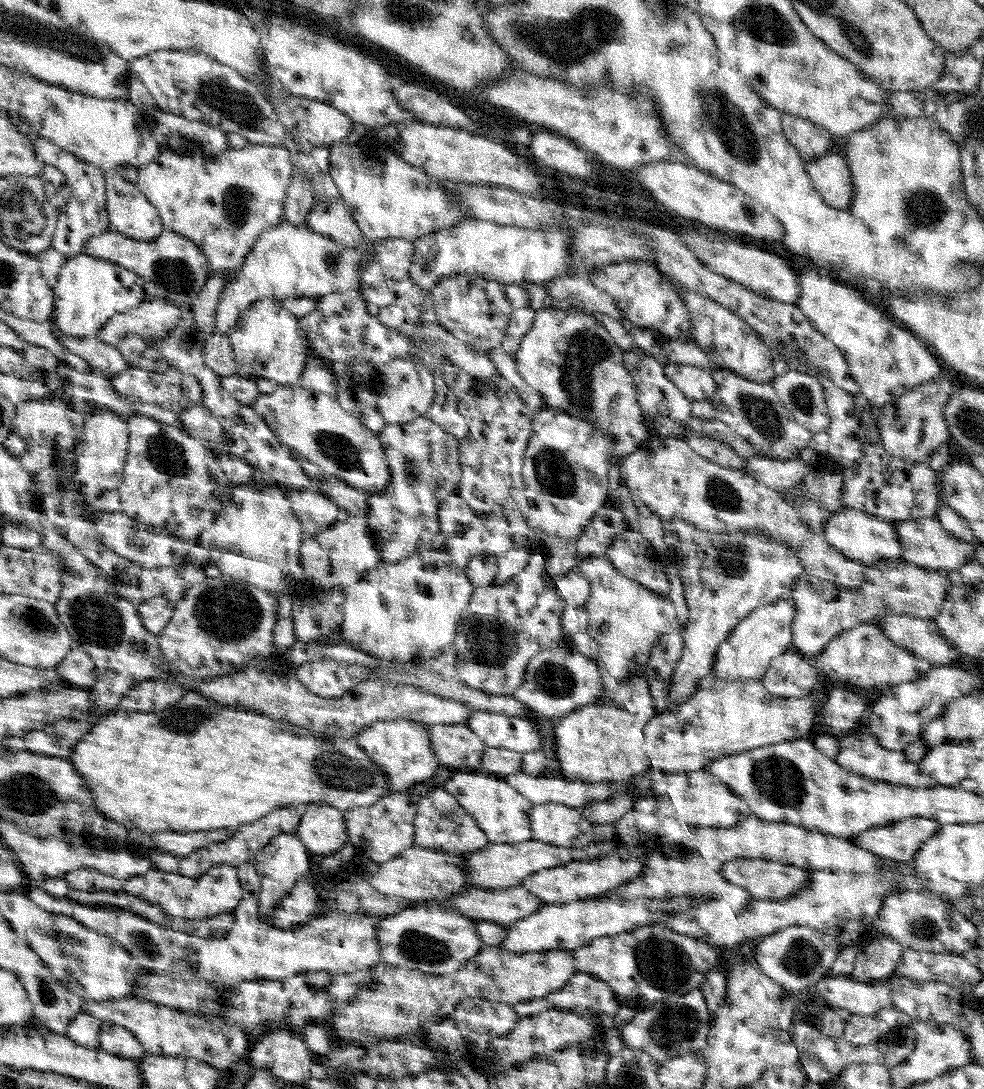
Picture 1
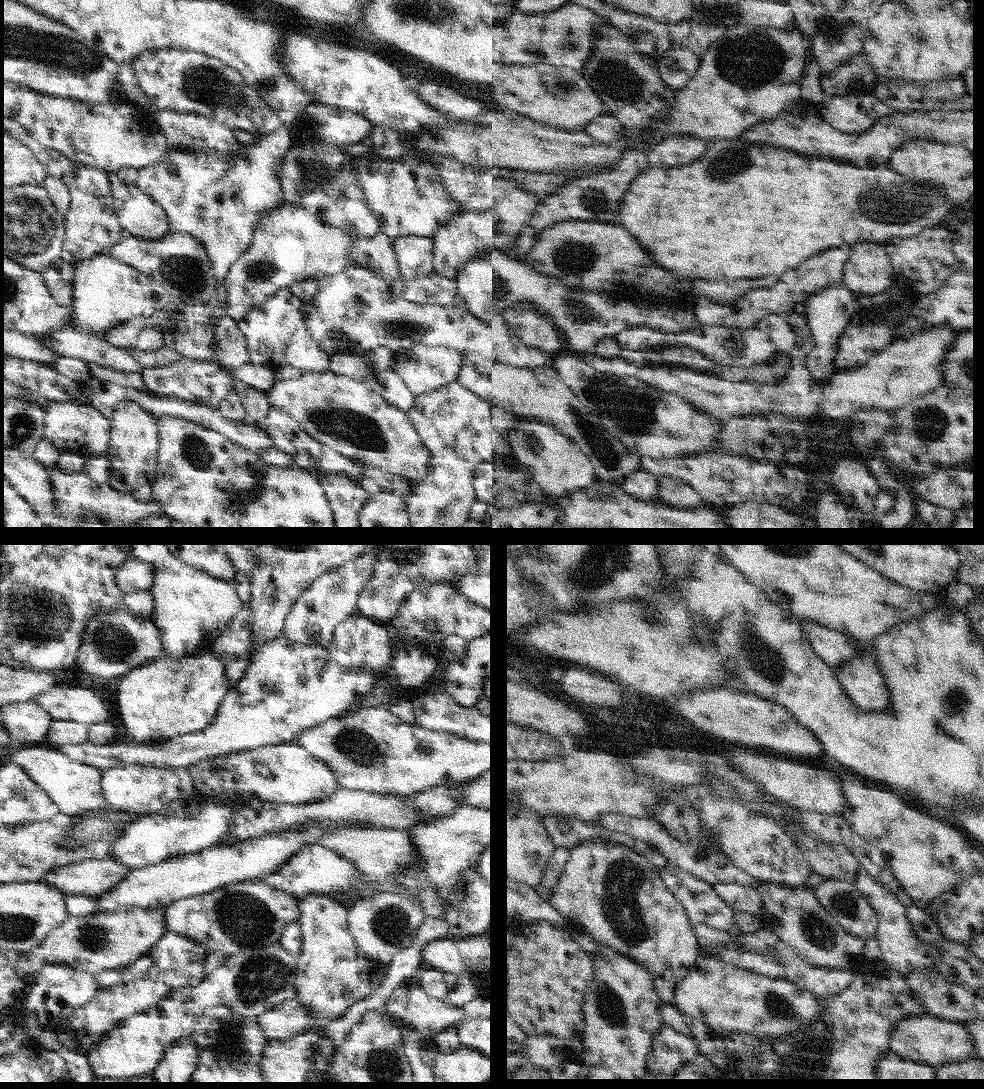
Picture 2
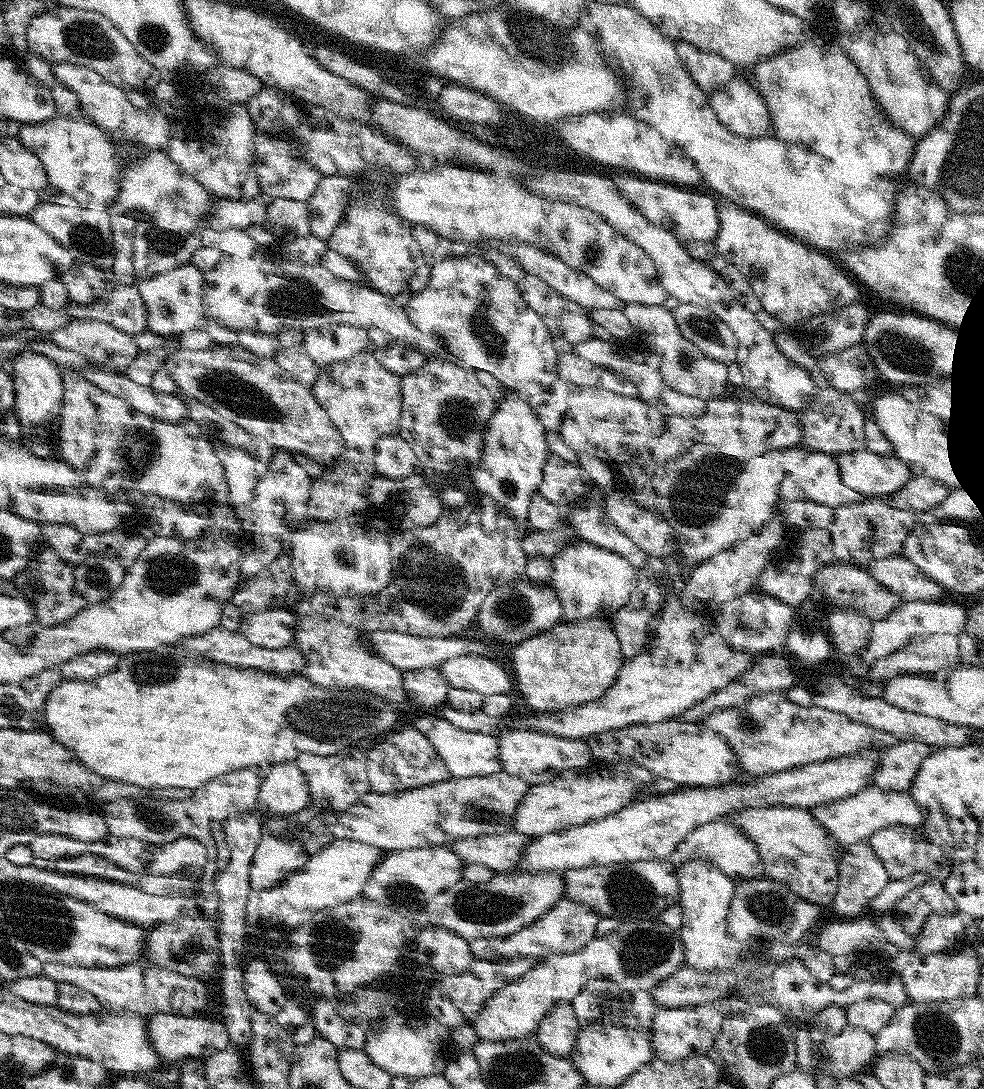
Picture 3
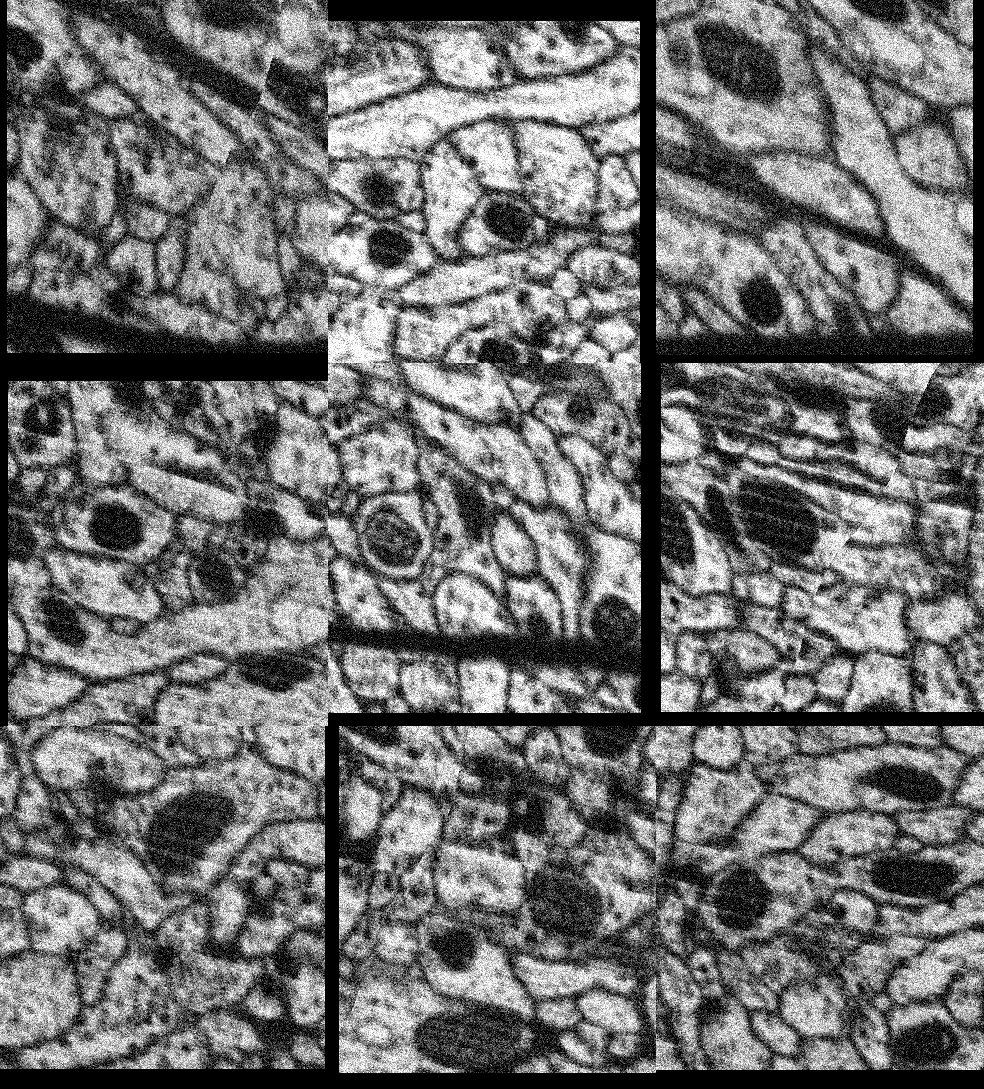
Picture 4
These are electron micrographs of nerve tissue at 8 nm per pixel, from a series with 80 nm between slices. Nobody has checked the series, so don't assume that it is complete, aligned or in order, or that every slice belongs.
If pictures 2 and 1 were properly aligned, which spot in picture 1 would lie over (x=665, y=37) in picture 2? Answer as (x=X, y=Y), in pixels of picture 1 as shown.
(x=146, y=582)

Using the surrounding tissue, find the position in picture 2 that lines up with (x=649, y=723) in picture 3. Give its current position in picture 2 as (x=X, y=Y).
(x=259, y=748)

